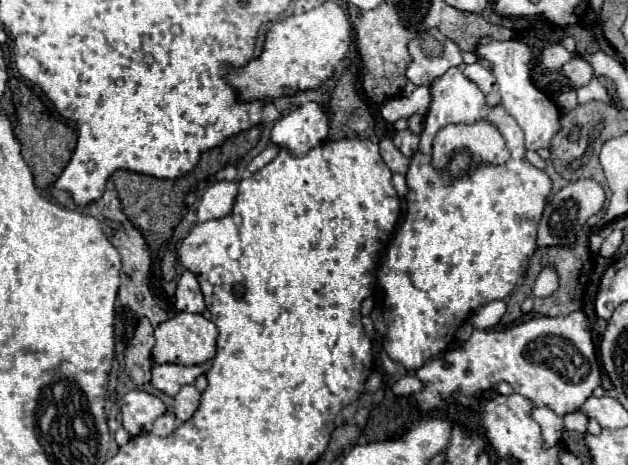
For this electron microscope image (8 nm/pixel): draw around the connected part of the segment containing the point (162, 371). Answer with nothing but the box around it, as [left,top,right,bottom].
[151,365,207,397]

